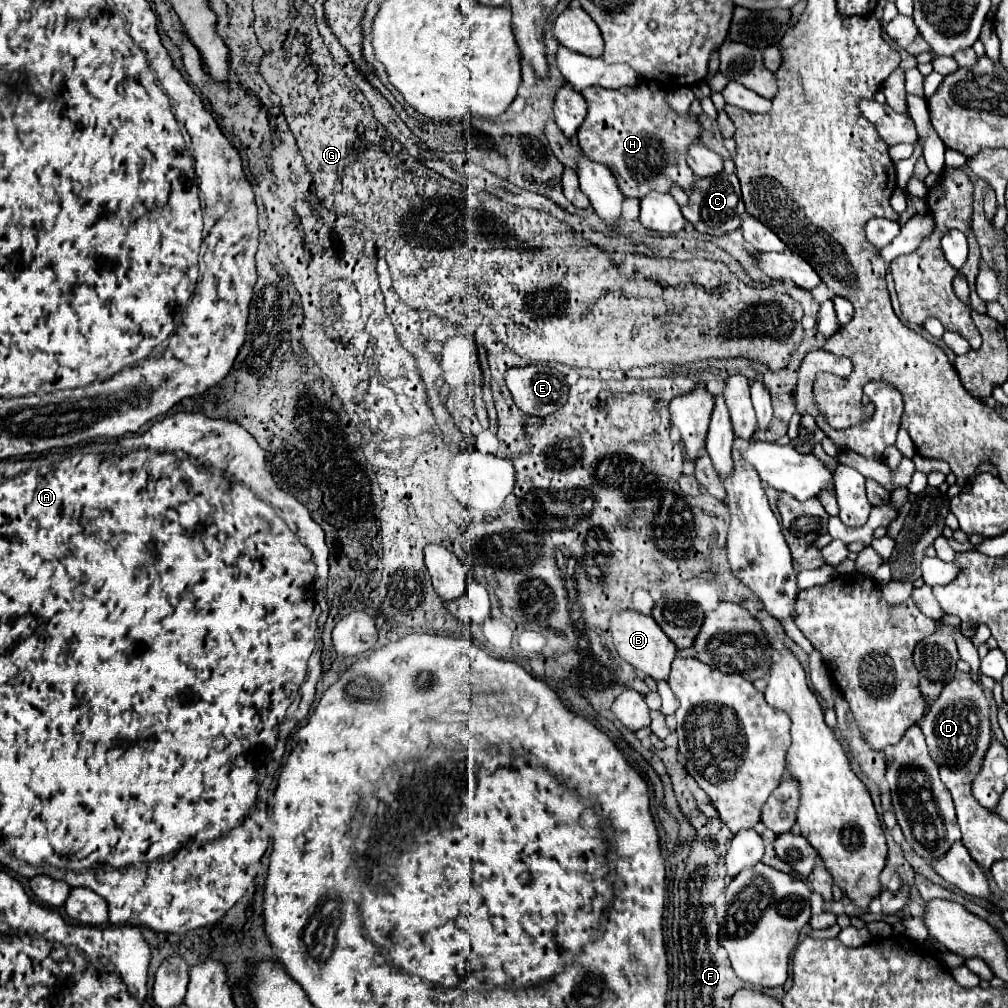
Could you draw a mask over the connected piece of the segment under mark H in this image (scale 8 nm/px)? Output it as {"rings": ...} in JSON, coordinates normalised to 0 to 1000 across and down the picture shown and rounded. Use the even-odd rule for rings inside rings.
{"rings":[[[650,81],[614,89],[586,85],[576,95],[582,101],[582,115],[572,131],[574,145],[586,159],[604,165],[618,194],[636,198],[648,188],[664,190],[668,181],[678,188],[688,185],[689,173],[682,165],[680,155],[695,129],[688,115],[670,113],[662,105],[656,85]]]}

